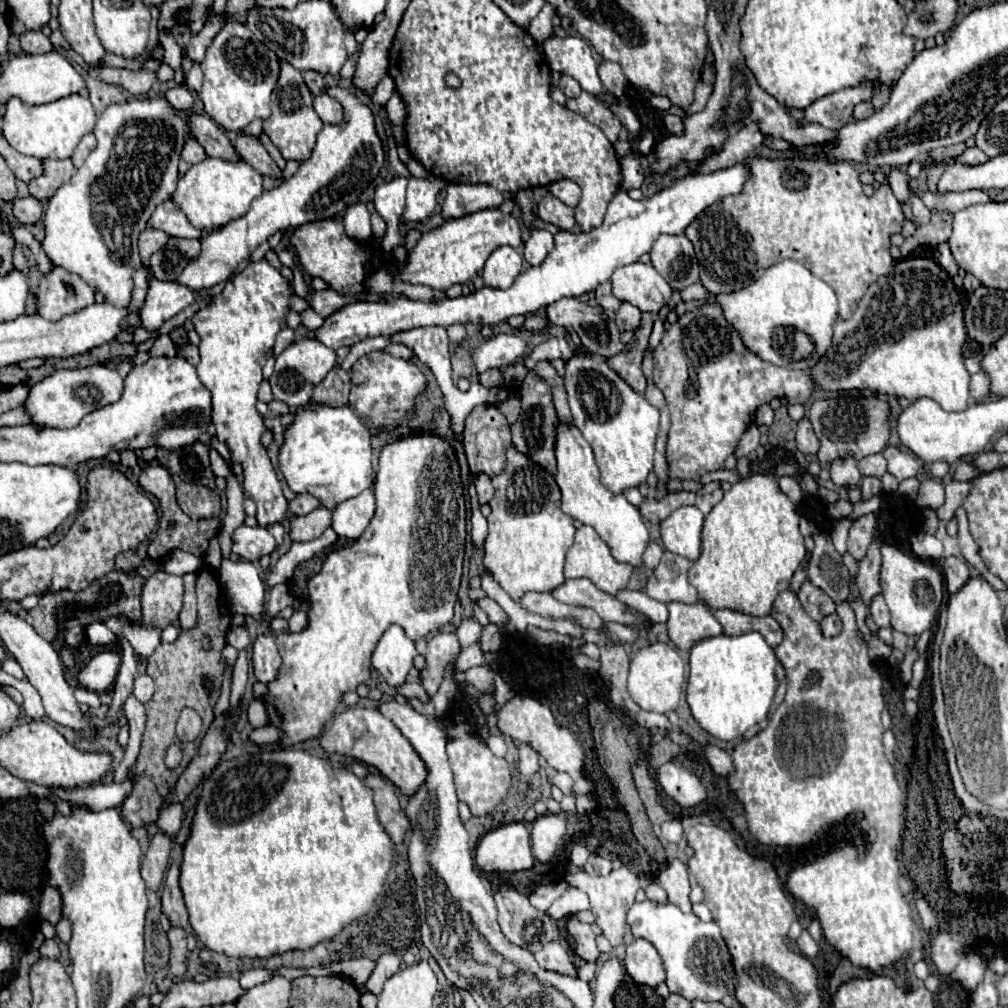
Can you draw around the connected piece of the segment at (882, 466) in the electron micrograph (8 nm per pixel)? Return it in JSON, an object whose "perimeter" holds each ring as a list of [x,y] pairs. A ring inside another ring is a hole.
{"perimeter":[[[872,454],[872,456],[866,456],[858,462],[860,466],[860,472],[862,476],[876,476],[876,478],[882,478],[886,474],[886,458],[882,454]]]}

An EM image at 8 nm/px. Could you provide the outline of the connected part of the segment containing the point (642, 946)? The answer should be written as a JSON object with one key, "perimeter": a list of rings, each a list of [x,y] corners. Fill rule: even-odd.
{"perimeter":[[[634,940],[626,946],[626,972],[638,984],[656,988],[666,980],[666,972],[656,948],[648,940]]]}

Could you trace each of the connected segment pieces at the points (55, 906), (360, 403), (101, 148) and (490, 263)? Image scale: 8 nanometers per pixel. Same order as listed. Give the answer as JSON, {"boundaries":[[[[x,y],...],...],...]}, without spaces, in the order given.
{"boundaries":[[[[46,888],[38,906],[38,914],[42,920],[50,922],[52,926],[56,926],[56,922],[60,920],[60,908],[62,908],[62,900],[56,888]]],[[[382,350],[362,356],[350,368],[350,380],[350,406],[366,420],[370,430],[376,430],[380,426],[396,426],[398,422],[406,420],[412,414],[416,394],[426,386],[426,378],[418,370],[418,366],[402,358],[394,358]]],[[[162,98],[134,100],[106,108],[96,122],[94,134],[98,138],[96,150],[76,170],[70,182],[58,188],[48,202],[44,220],[46,238],[42,240],[42,248],[54,266],[62,266],[92,284],[96,288],[96,302],[128,306],[132,294],[132,272],[142,264],[136,246],[138,234],[146,228],[154,208],[170,200],[176,188],[178,158],[186,142],[186,120]]],[[[500,246],[486,260],[482,276],[486,286],[508,288],[520,272],[522,272],[522,256],[510,246]]]]}

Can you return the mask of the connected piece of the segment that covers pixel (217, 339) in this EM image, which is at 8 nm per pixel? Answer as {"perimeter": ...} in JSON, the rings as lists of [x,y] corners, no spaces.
{"perimeter":[[[258,260],[232,274],[222,292],[192,316],[194,330],[200,336],[200,364],[196,366],[196,372],[212,394],[212,424],[216,426],[216,438],[228,446],[232,462],[244,466],[242,486],[258,506],[256,520],[262,528],[282,524],[288,518],[288,500],[282,494],[266,448],[260,444],[264,424],[262,416],[256,412],[256,392],[274,338],[286,328],[292,296],[294,288],[290,280],[284,278],[278,268],[268,264],[268,260]]]}

